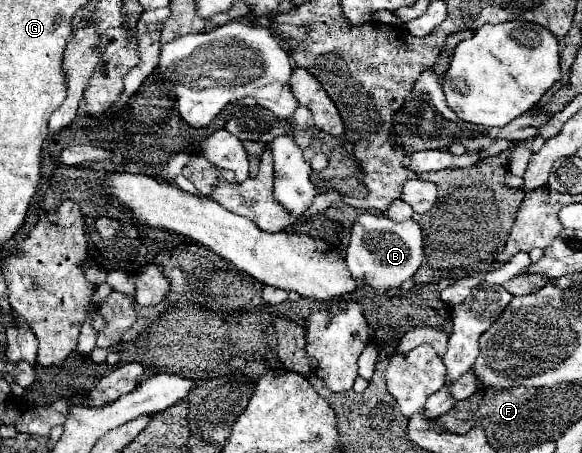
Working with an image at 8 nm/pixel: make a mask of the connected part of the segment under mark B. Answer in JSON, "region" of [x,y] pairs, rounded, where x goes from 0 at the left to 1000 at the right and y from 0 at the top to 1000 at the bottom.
{"region":[[[627,470],[603,501],[603,528],[596,541],[596,589],[607,611],[627,616],[644,638],[689,634],[706,616],[727,576],[727,514],[716,488],[675,488],[662,475]]]}

